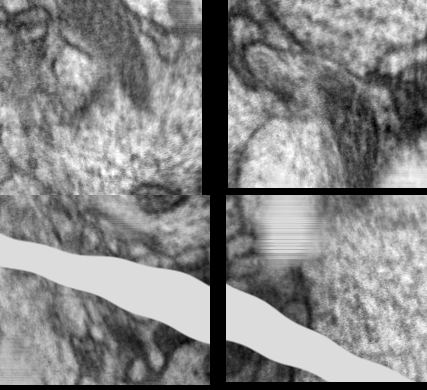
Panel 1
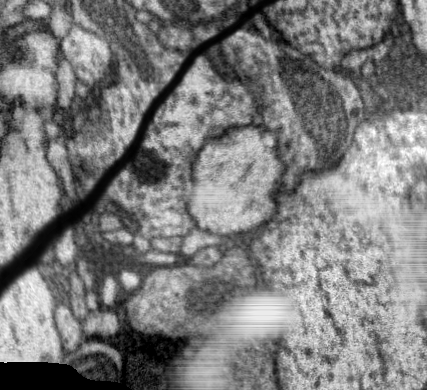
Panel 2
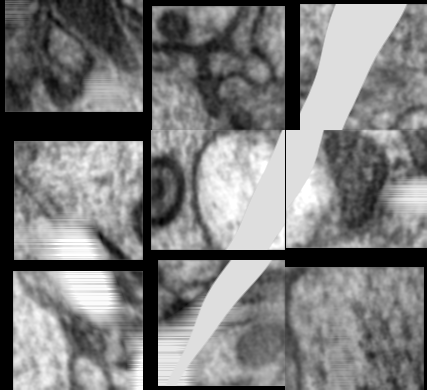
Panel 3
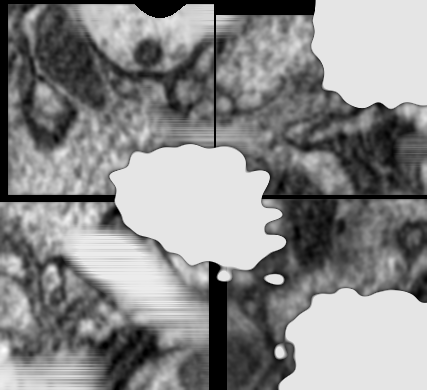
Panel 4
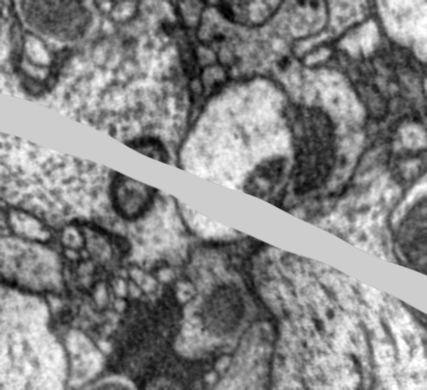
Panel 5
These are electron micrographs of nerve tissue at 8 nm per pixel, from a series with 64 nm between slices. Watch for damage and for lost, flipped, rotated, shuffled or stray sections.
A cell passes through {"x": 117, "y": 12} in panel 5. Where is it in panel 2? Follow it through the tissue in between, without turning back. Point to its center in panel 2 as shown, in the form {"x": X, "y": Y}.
{"x": 173, "y": 37}

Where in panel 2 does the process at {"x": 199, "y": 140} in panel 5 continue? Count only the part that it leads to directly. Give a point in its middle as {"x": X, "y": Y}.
{"x": 240, "y": 176}

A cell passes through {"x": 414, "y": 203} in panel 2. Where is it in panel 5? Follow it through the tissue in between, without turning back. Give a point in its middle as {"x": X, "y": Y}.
{"x": 410, "y": 166}

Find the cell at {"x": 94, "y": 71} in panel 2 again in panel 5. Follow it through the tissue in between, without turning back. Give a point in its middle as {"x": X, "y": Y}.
{"x": 34, "y": 49}

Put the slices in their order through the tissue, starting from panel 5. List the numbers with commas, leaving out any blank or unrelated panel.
5, 4, 3, 1, 2

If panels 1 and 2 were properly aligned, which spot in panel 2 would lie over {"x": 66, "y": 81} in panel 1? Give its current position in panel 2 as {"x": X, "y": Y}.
{"x": 74, "y": 62}

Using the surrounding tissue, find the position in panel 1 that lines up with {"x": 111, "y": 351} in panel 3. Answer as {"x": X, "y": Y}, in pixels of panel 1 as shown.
{"x": 110, "y": 366}

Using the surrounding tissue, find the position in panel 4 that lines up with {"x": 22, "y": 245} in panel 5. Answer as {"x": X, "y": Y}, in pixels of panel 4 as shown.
{"x": 0, "y": 281}

